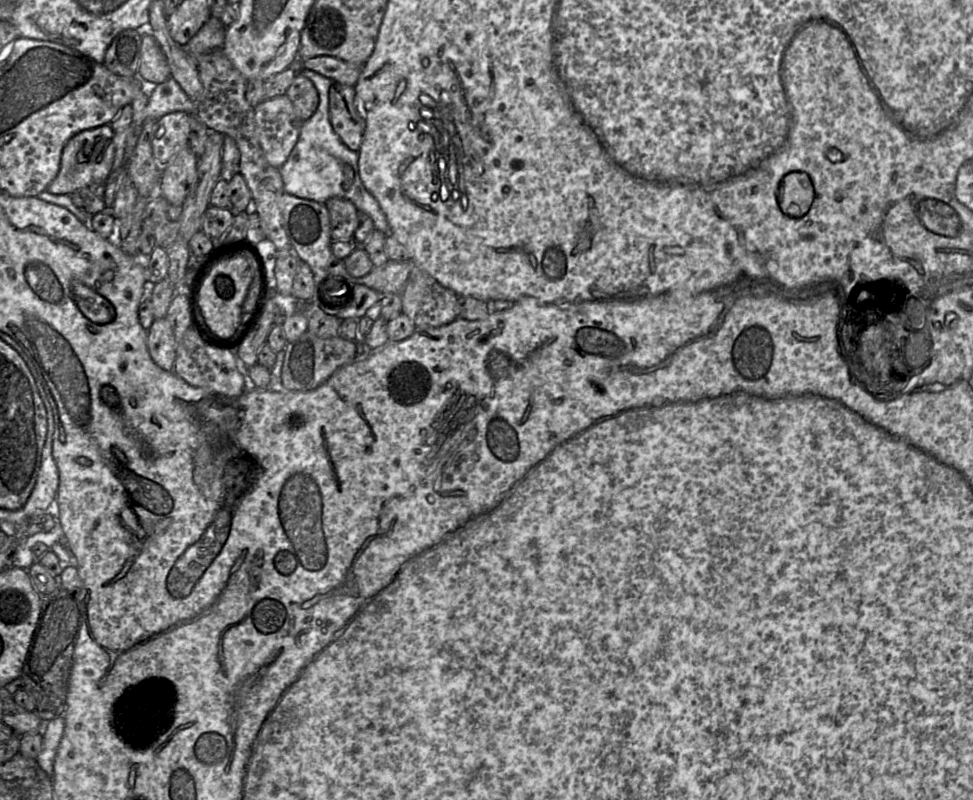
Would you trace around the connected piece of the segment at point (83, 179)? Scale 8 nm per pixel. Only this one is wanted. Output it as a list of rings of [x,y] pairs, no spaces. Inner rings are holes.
[[[101,125],[77,133],[64,146],[59,172],[46,191],[51,194],[71,195],[93,184],[105,183],[113,171],[114,155],[114,131],[111,125]]]

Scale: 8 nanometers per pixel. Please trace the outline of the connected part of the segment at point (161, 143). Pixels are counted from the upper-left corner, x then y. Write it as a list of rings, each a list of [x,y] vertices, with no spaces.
[[[173,112],[156,120],[151,140],[153,157],[163,168],[188,147],[192,115]]]

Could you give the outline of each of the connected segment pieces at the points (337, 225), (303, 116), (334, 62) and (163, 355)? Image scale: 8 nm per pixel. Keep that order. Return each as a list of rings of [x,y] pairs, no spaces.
[[[331,198],[326,203],[330,214],[332,241],[353,238],[358,225],[358,210],[349,200]]]
[[[297,73],[286,92],[299,118],[305,122],[316,112],[319,94],[311,80]]]
[[[316,56],[304,60],[304,69],[313,70],[334,82],[354,86],[360,76],[362,67],[351,65],[339,58],[331,56]]]
[[[166,318],[155,319],[147,330],[147,346],[153,362],[162,370],[173,371],[177,340]]]

